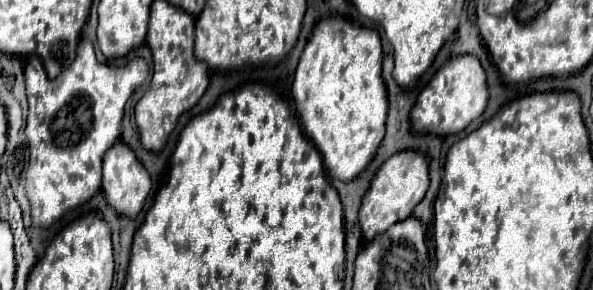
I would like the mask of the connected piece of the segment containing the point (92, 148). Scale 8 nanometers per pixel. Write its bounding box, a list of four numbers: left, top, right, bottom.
[25,38,147,226]

